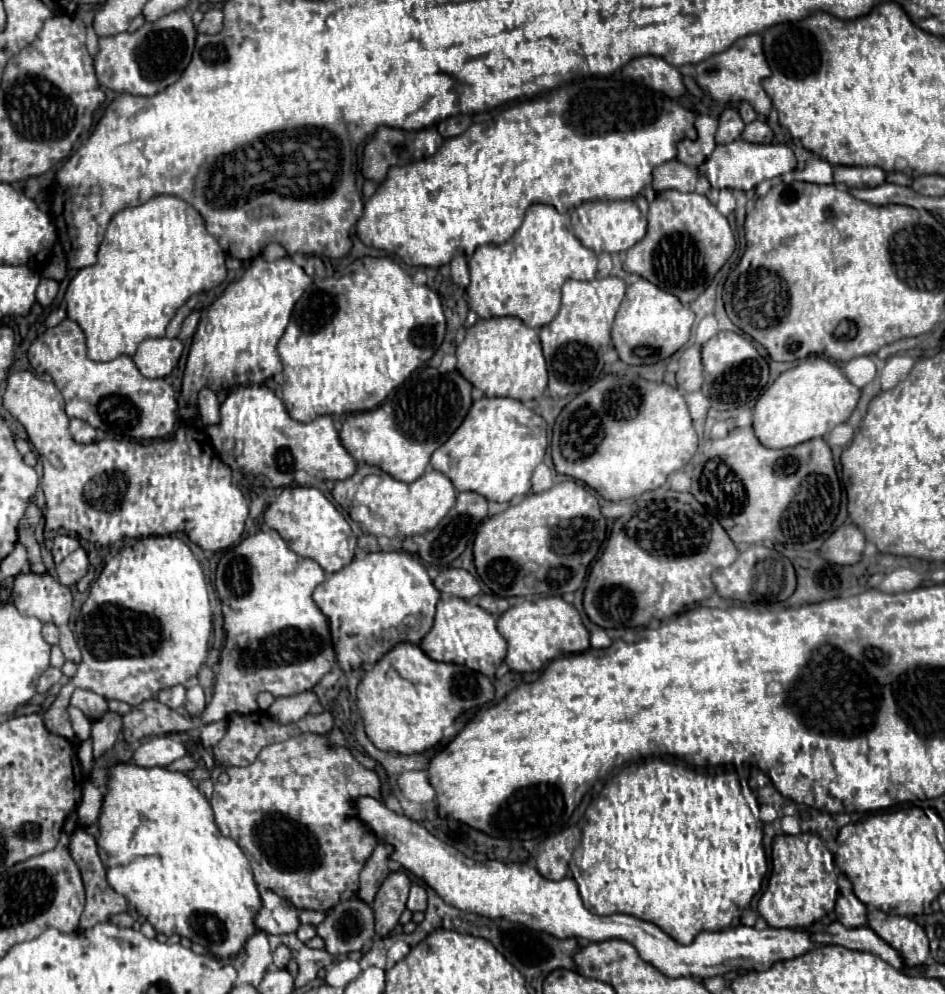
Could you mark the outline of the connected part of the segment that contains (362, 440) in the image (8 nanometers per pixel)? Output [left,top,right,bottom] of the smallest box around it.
[339,368,471,482]

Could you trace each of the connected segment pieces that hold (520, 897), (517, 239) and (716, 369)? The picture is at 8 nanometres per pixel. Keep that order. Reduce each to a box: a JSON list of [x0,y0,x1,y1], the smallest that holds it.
[[359,798,817,978],[467,204,597,328],[703,332,769,410]]

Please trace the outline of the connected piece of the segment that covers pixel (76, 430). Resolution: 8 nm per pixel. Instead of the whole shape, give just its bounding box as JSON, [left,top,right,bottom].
[71,418,97,444]

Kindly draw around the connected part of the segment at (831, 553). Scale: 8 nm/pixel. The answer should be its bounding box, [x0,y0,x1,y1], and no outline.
[819,524,865,565]

